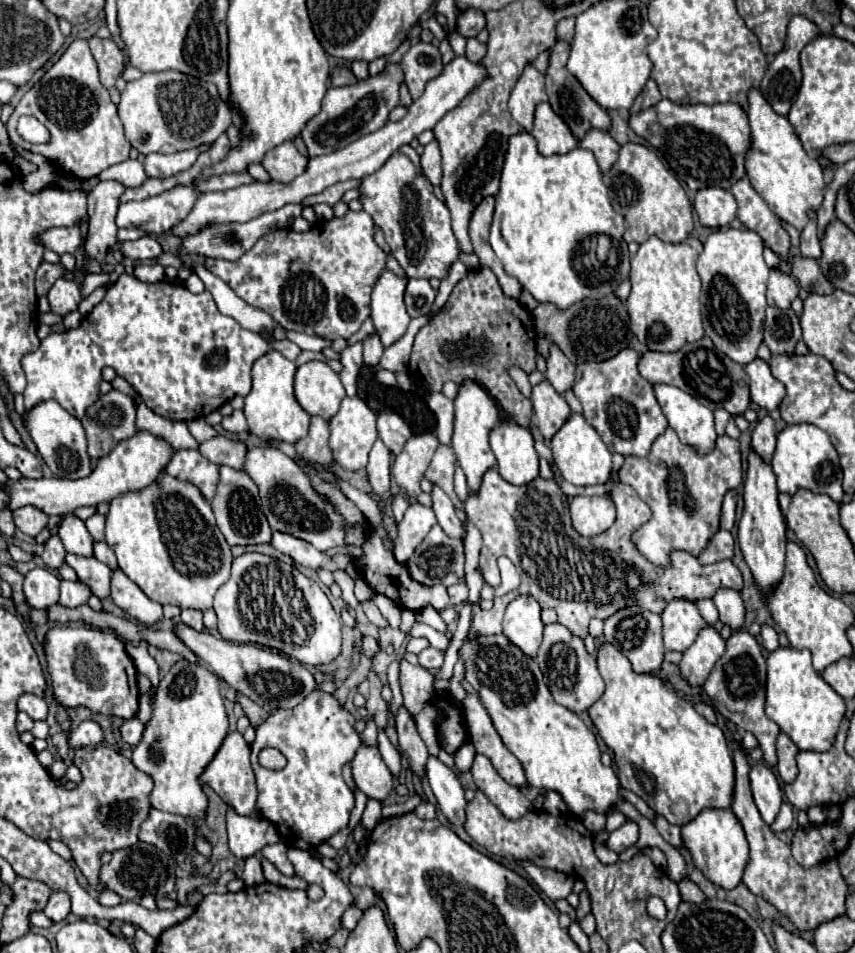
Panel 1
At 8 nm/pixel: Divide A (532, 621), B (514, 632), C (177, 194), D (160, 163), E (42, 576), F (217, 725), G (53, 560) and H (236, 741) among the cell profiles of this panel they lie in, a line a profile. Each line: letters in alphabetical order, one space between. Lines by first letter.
A B
C
D
E
F
G
H

